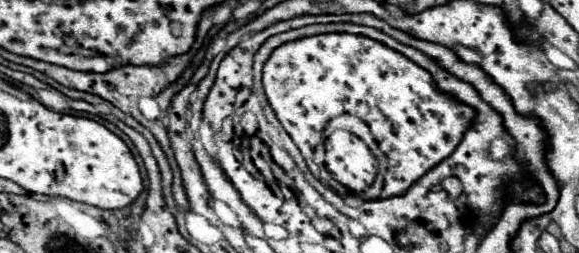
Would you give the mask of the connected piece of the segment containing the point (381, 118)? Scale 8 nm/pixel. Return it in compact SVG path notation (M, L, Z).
M349 33L315 35L277 47L263 67L263 87L279 123L299 147L303 159L307 161L315 177L319 177L319 167L313 163L313 151L321 141L321 135L325 133L329 119L341 113L349 113L363 119L369 125L373 137L377 139L381 151L389 159L383 197L405 193L431 167L435 167L445 157L449 157L459 145L473 117L471 107L457 103L445 93L439 93L433 85L431 75L421 67L417 67L413 61L409 61L401 53L377 41L371 41L361 35L349 35Z

